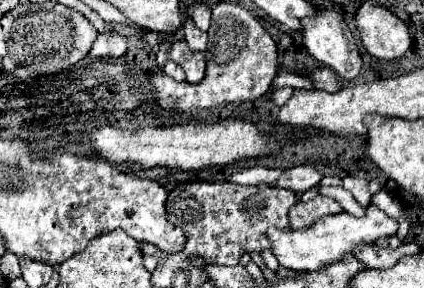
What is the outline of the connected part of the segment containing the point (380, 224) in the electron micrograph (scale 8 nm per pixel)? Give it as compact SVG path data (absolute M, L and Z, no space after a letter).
M374 204L366 206L364 216L352 216L348 212L340 212L334 216L324 216L316 220L306 230L278 230L270 228L268 238L272 240L274 256L278 258L280 266L292 270L316 270L324 268L324 264L332 264L332 260L344 260L346 254L354 254L360 244L374 244L380 238L392 238L398 232L398 222L378 210Z

